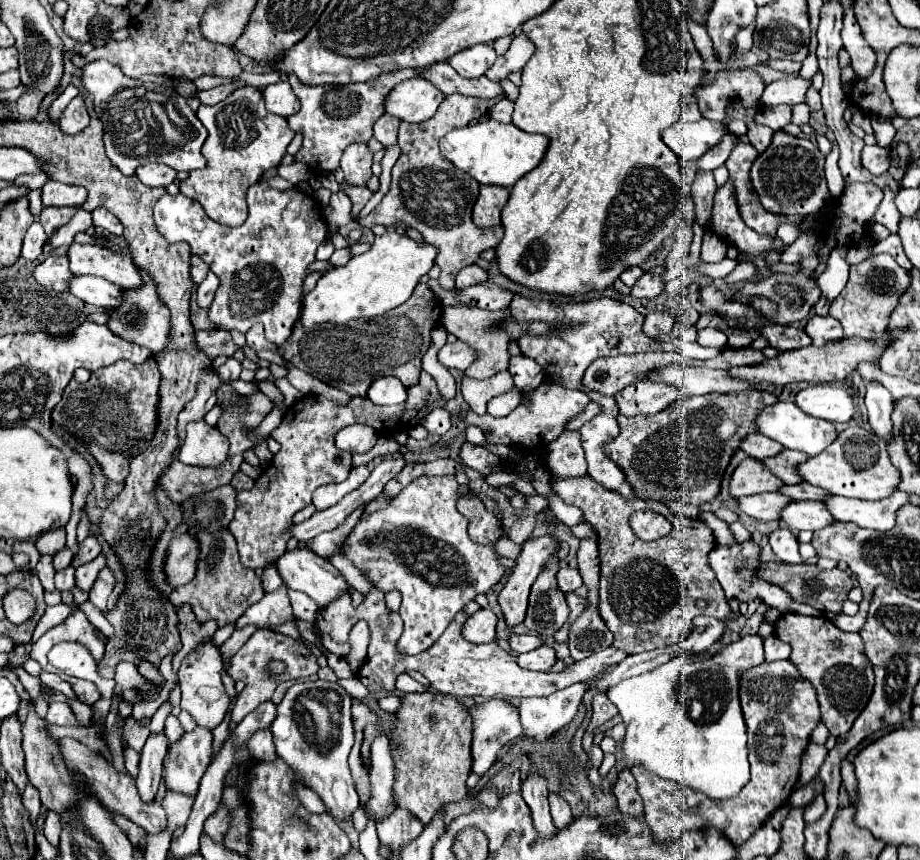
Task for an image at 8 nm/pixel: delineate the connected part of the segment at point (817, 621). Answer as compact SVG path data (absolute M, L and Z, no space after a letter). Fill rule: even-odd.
M785 613L779 617L779 623L773 625L777 639L791 645L789 661L797 667L799 675L809 679L817 689L817 699L821 705L821 723L829 729L833 737L847 733L853 721L859 717L863 707L867 705L875 675L869 659L863 651L863 641L857 633L845 633L837 629L825 617L805 617L797 613ZM831 641L843 641L841 649L835 649Z

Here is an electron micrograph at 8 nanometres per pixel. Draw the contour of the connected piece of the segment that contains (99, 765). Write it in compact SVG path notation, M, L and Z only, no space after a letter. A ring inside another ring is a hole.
M69 737L61 739L61 741L59 741L59 751L61 751L61 755L63 755L67 767L69 767L73 773L83 773L85 779L87 779L87 783L91 785L91 789L95 789L95 793L99 795L99 799L101 799L111 811L115 811L115 813L127 817L129 821L137 823L137 825L143 827L147 833L161 833L161 831L165 831L165 827L167 827L167 817L165 817L163 807L161 807L159 803L155 803L155 801L151 801L151 803L141 801L141 797L139 797L139 793L137 793L137 787L135 787L135 781L133 781L129 775L119 773L119 771L117 771L111 763L107 763L99 753L87 749L85 745L81 745L81 743L75 741L75 739L69 739Z

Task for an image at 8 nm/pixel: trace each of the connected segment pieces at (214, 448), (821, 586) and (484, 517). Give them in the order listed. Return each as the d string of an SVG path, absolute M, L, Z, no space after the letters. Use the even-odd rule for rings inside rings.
M195 421L187 425L185 441L179 449L179 461L185 465L217 467L227 459L229 439L205 421Z
M773 561L761 563L759 565L759 579L781 587L783 591L787 591L791 595L791 599L795 599L799 603L813 605L815 609L819 609L823 613L839 613L841 605L847 601L847 593L853 587L847 571L841 571L837 567L827 571L827 569L817 567L817 565L807 565L807 563L797 563L797 565L773 563Z
M461 497L457 511L465 515L465 519L469 519L469 537L475 543L495 543L503 535L501 521L493 511L487 511L485 503L479 497Z

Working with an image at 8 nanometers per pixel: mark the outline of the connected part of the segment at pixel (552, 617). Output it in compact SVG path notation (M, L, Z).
M553 555L537 575L529 595L529 609L523 625L541 637L553 637L553 633L567 621L569 615L565 593L557 587L557 571L559 559Z

